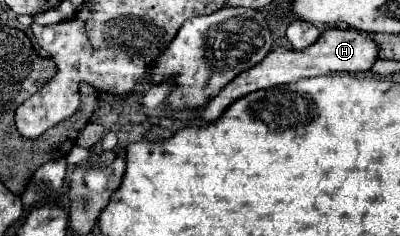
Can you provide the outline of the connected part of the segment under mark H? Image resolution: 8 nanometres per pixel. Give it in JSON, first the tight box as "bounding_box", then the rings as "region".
{"bounding_box":[198,29,378,121],"region":[[[326,29],[320,39],[302,49],[284,49],[278,47],[272,53],[268,53],[268,57],[254,65],[252,69],[240,73],[238,77],[234,77],[222,91],[220,95],[216,95],[214,99],[210,99],[210,103],[202,109],[198,109],[198,113],[202,115],[202,119],[206,121],[216,121],[226,109],[228,105],[232,105],[236,99],[246,97],[248,93],[266,89],[266,87],[276,87],[276,85],[286,85],[304,77],[318,77],[318,75],[330,75],[330,73],[356,73],[356,71],[370,71],[374,61],[378,59],[378,47],[374,45],[374,39],[370,39],[370,35],[358,31],[358,29]]]}

